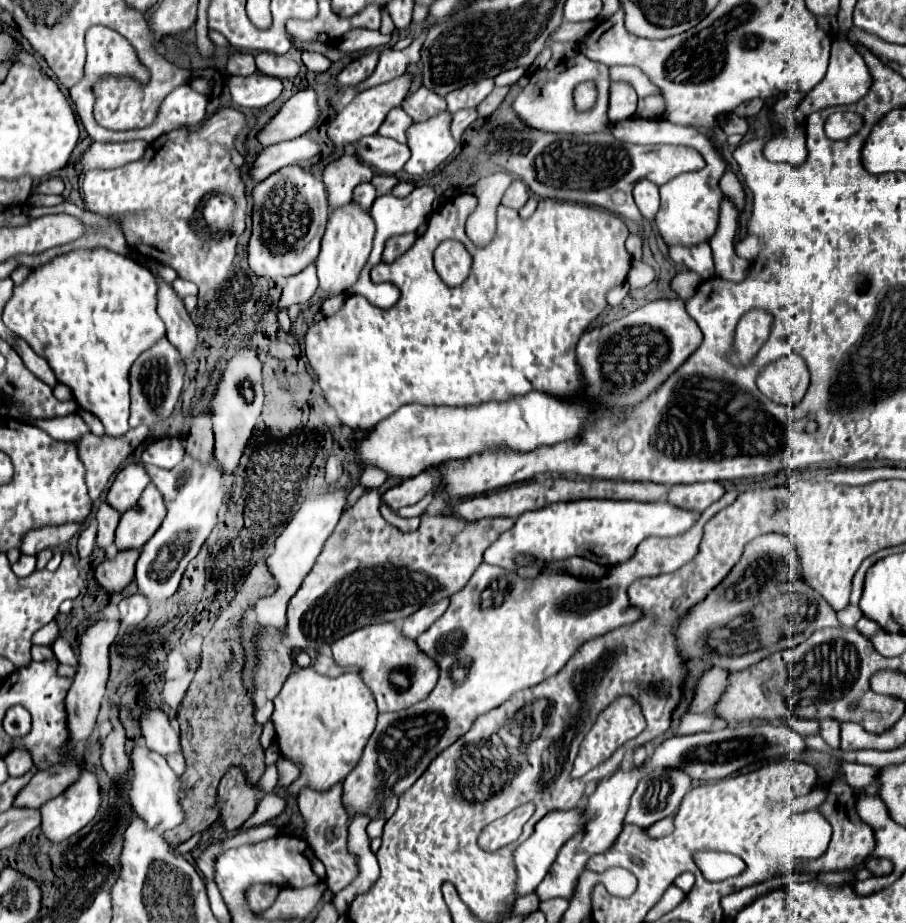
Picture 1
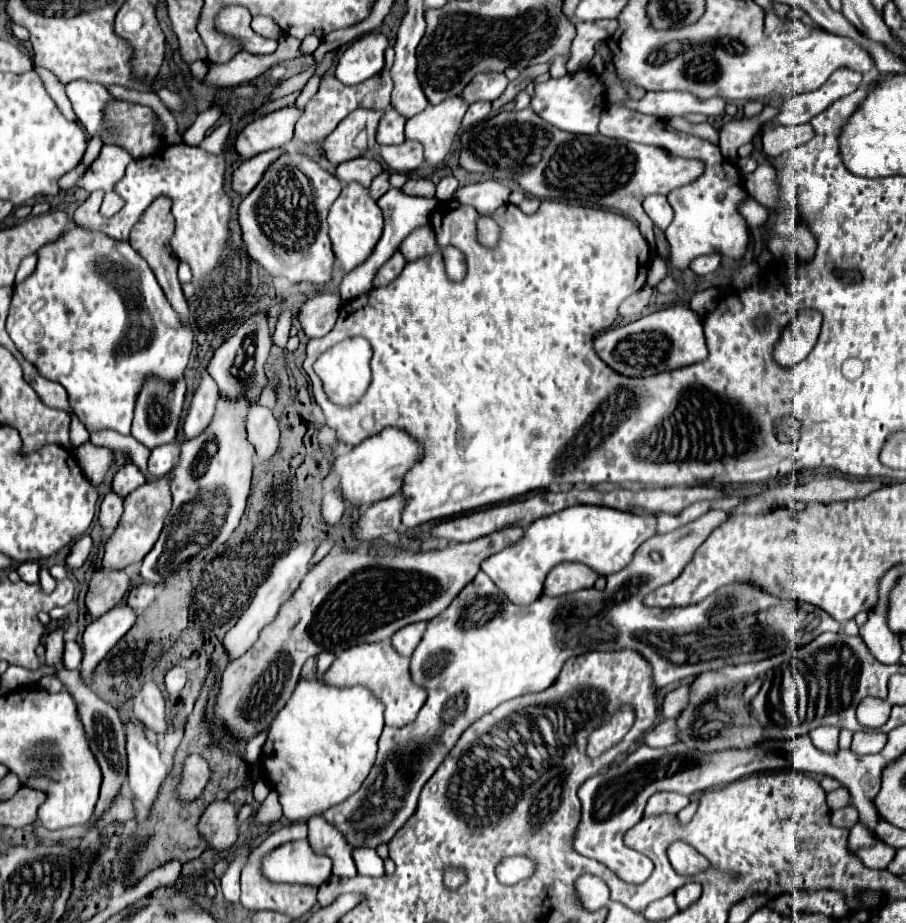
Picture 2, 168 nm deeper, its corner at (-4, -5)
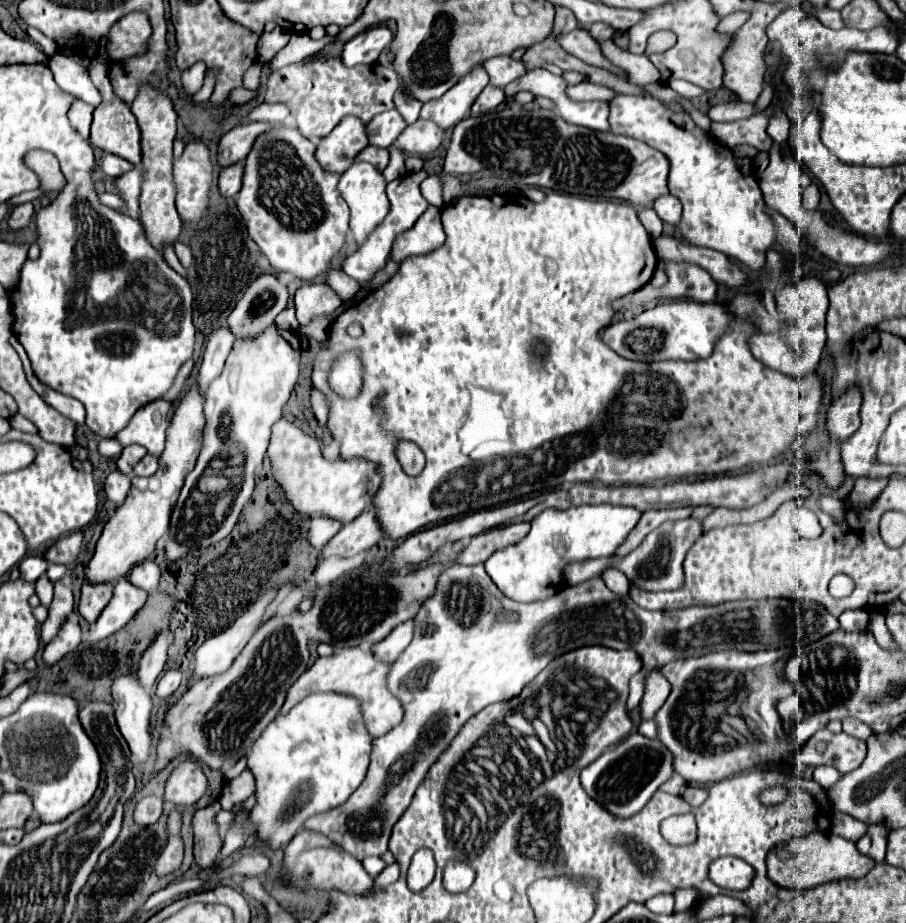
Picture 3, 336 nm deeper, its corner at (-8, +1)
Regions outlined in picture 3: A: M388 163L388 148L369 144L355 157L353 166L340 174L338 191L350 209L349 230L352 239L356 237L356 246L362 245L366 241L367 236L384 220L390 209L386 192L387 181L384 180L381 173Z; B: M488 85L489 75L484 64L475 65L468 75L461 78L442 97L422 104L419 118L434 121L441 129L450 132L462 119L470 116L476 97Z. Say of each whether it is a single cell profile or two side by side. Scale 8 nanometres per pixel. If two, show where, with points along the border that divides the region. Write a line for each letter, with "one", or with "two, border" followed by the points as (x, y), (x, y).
A: two, border (355, 162), (367, 161), (380, 171)
B: one

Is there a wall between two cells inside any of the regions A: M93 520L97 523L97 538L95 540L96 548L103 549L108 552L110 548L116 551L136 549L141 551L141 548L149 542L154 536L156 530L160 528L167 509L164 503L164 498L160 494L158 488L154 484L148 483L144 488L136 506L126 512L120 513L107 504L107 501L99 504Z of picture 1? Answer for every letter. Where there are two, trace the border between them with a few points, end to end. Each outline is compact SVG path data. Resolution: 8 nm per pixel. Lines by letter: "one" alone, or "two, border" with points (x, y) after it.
A: two, border (121, 513), (114, 532), (114, 547)

